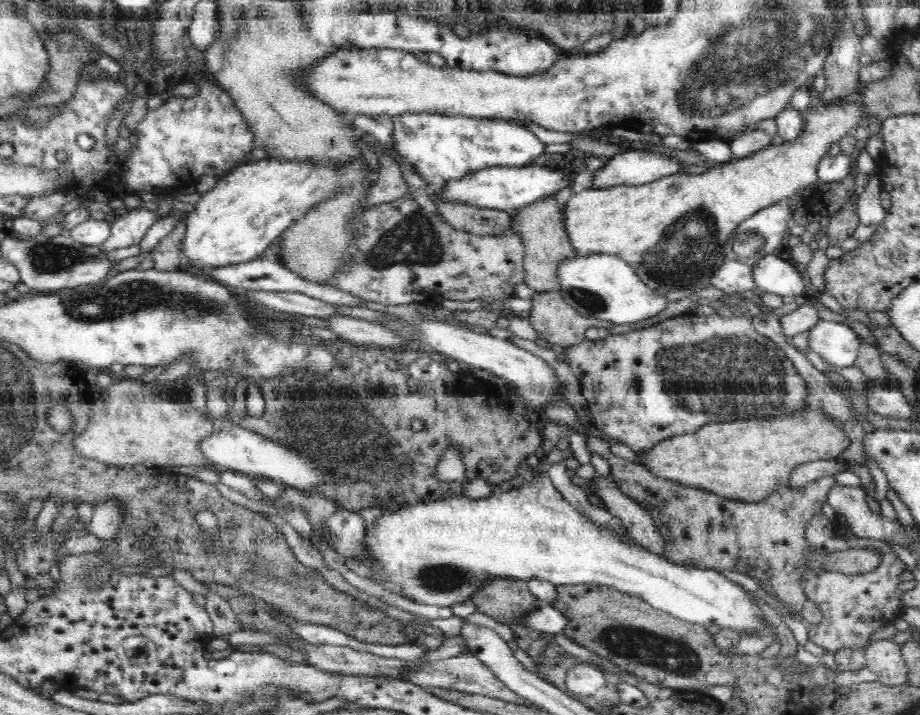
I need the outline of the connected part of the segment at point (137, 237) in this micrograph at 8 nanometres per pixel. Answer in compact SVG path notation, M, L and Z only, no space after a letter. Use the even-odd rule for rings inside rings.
M130 209L126 215L111 218L110 237L102 244L102 249L111 251L118 248L126 248L139 245L146 237L148 230L161 219L157 210Z

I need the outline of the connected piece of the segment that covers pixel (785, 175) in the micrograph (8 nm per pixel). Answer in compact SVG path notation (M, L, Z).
M853 95L854 101L840 99L835 103L811 105L805 116L806 125L794 142L774 143L753 152L750 156L733 159L725 164L716 164L704 174L674 173L662 175L646 184L608 186L606 189L585 189L573 193L565 205L565 228L576 254L614 254L622 258L651 289L678 290L694 286L696 290L704 284L709 286L709 278L724 264L723 244L732 232L756 212L778 203L800 188L819 180L817 162L827 154L827 150L840 138L858 128L867 116L860 104L860 95Z

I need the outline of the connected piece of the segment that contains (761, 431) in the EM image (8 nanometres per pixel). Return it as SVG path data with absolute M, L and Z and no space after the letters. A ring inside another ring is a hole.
M823 409L800 410L784 416L774 416L758 420L739 420L710 423L696 432L661 440L650 450L641 453L644 465L652 475L668 481L680 482L686 486L704 489L727 499L746 502L763 501L769 494L786 487L792 469L799 464L817 460L837 460L846 450L849 440L842 431L842 422L835 420Z

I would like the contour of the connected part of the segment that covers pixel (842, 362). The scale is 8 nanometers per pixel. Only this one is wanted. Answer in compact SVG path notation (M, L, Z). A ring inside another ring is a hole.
M820 319L809 334L809 347L826 362L840 369L856 364L860 342L852 328Z

